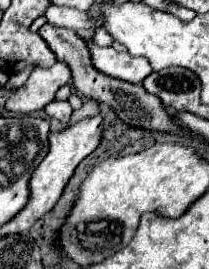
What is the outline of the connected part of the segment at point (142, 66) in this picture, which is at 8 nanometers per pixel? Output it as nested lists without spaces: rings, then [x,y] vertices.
[[[90,45],[90,53],[98,71],[128,83],[142,83],[152,73],[152,67],[144,57],[132,57],[126,51],[118,52],[113,47]]]

